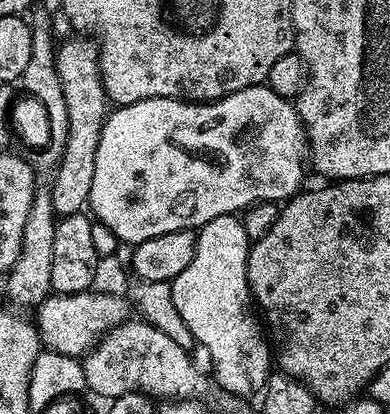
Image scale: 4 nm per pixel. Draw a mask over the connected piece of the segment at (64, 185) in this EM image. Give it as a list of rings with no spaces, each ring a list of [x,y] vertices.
[[[79,39],[83,40],[67,40],[55,49],[56,74],[68,108],[68,138],[64,154],[53,169],[52,180],[49,180],[52,209],[59,218],[83,212],[88,207],[89,190],[93,190],[93,166],[97,162],[97,142],[101,138],[103,122],[109,115],[107,92],[99,74],[98,47],[94,39]]]

